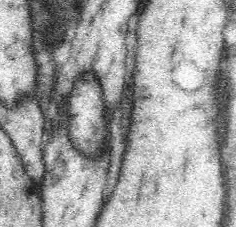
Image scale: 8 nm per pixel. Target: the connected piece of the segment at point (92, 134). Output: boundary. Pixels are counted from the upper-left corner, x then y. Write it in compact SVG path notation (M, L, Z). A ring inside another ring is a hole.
M92 69L82 70L77 78L72 80L73 88L59 98L60 118L65 120L64 134L68 135L68 143L92 162L99 162L103 154L110 150L110 124L111 119L109 108L104 98L104 86L100 84L100 77L92 73Z

